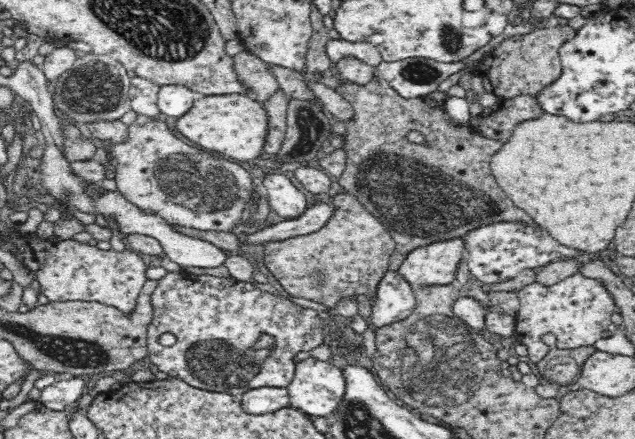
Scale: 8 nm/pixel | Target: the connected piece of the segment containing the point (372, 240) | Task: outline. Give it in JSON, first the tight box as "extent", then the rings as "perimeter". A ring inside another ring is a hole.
{"extent":[262,193,395,312],"perimeter":[[[338,193],[330,200],[334,212],[322,228],[304,236],[265,243],[262,261],[292,296],[313,300],[335,312],[342,298],[356,302],[354,298],[363,294],[374,308],[377,286],[389,269],[395,240],[376,216],[351,194]]]}

